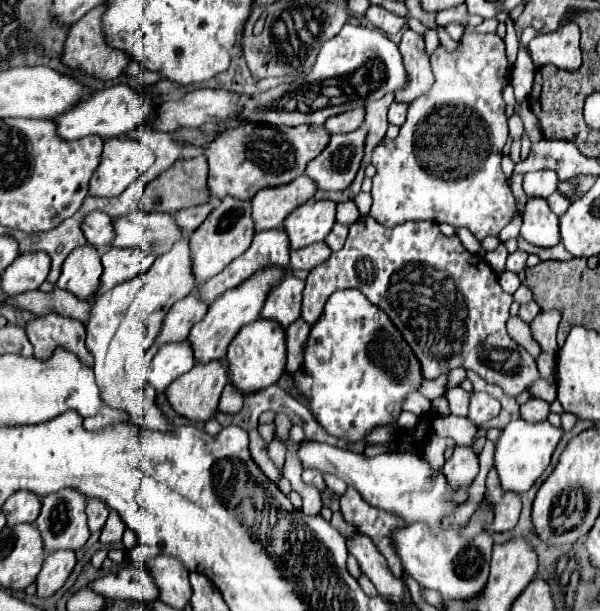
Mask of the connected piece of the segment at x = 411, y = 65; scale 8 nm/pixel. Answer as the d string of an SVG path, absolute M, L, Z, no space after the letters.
M408 29L402 33L398 49L404 61L408 83L406 87L396 91L394 99L398 103L410 103L418 95L424 95L428 87L432 87L432 71L428 67L428 55L424 53L424 37Z

